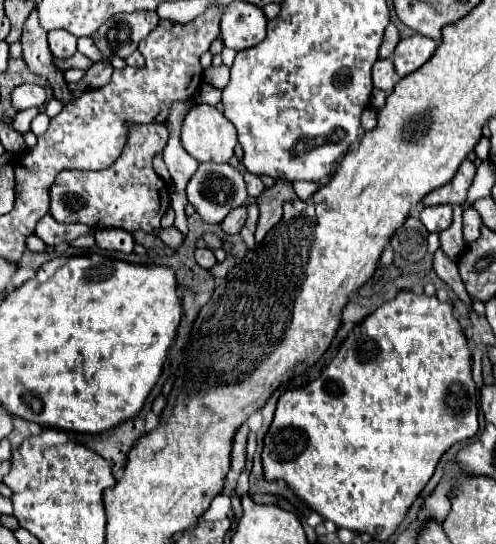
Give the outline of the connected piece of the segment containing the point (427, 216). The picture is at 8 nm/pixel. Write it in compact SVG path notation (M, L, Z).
M441 204L441 206L431 206L431 208L423 208L419 220L425 224L425 228L429 232L443 232L445 228L451 226L453 222L453 208L449 204Z

